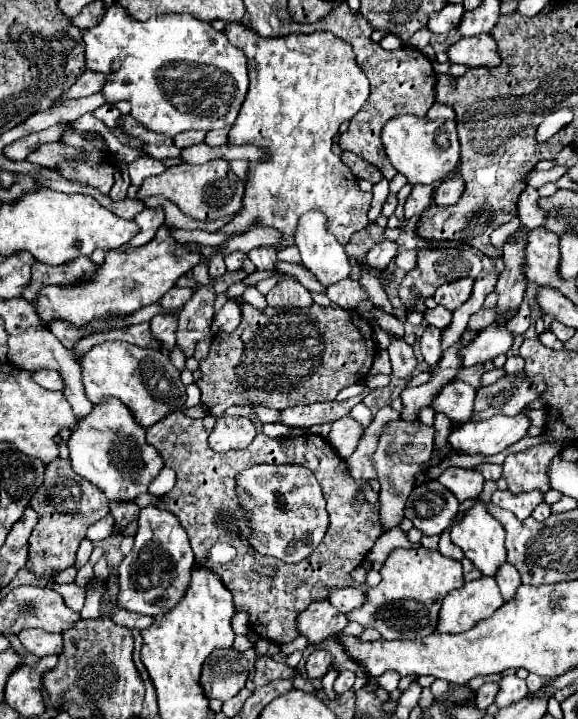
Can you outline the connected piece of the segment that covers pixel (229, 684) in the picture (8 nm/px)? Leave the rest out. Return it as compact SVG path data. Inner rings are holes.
M236 649L214 651L204 667L200 683L208 699L232 699L248 679L248 661Z

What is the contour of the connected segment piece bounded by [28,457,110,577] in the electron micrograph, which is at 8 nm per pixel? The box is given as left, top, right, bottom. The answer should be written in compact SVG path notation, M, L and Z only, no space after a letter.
M60 457L48 463L44 483L32 497L30 507L38 513L40 519L30 537L28 567L32 567L38 575L48 577L54 577L58 571L74 565L76 551L80 547L80 541L86 537L86 529L98 519L106 517L110 511L104 493L86 479L80 479L80 475L72 471L70 459Z

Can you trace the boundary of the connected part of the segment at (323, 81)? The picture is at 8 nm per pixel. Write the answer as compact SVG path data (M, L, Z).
M226 23L226 25L224 25L224 35L228 37L228 41L230 41L234 47L240 47L240 49L244 51L246 61L248 61L248 71L250 71L248 95L246 95L246 101L244 101L244 105L242 105L242 109L240 109L240 115L238 115L234 127L230 129L230 139L228 139L228 143L230 143L230 145L246 145L246 143L250 143L250 145L266 147L266 149L270 151L270 159L264 161L264 163L250 163L250 175L248 175L248 181L246 181L244 205L242 205L242 209L238 211L238 215L234 217L234 221L228 223L228 225L222 229L222 233L244 233L244 231L248 231L248 229L252 227L254 221L260 221L262 227L274 227L274 229L278 229L278 231L284 233L284 241L276 247L276 249L284 249L284 247L288 247L288 245L294 245L294 231L296 231L296 225L298 225L300 215L304 215L304 213L310 211L310 209L320 209L322 213L328 215L328 229L330 229L330 233L334 233L336 240L341 245L345 246L356 231L364 229L364 227L370 223L368 217L366 217L366 213L368 213L370 201L372 201L372 193L360 191L360 189L356 187L356 177L352 175L352 171L348 171L348 167L342 163L342 159L340 159L338 155L332 153L332 137L338 133L338 129L340 129L340 125L342 125L344 121L350 121L350 119L360 111L360 107L366 103L366 99L368 99L368 95L370 95L368 79L366 79L366 75L362 73L362 69L360 69L358 63L356 63L356 55L354 55L354 51L352 51L352 45L346 43L346 41L342 41L342 39L338 39L338 37L334 37L330 31L314 31L314 33L310 33L310 35L300 35L300 33L296 33L296 35L274 37L274 39L258 39L258 35L256 35L248 25L244 25L244 23Z

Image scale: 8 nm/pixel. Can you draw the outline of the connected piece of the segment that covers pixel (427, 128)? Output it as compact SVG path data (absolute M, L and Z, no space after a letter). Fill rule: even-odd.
M416 115L392 117L382 127L382 143L394 169L402 173L412 185L418 185L418 183L434 185L442 181L448 173L456 171L460 163L460 143L458 143L454 119L432 121Z

